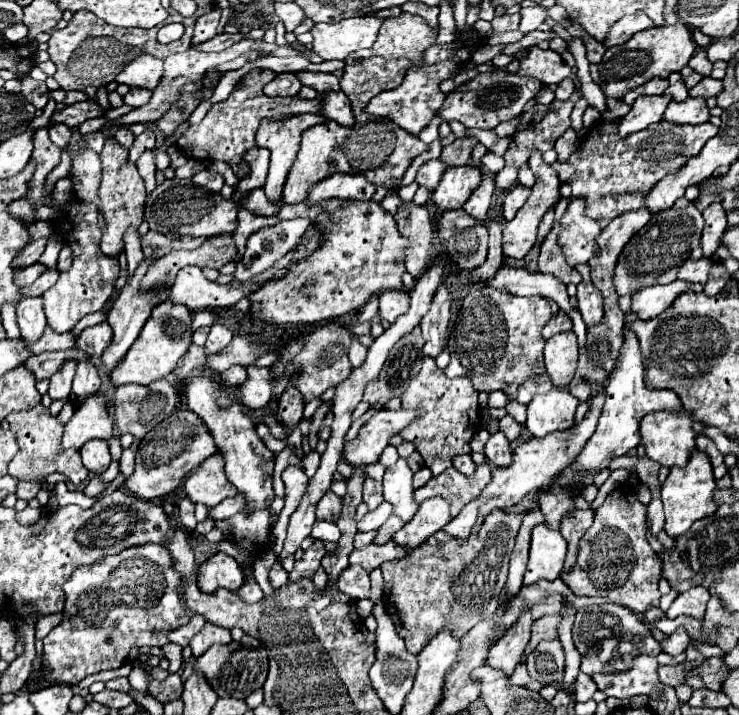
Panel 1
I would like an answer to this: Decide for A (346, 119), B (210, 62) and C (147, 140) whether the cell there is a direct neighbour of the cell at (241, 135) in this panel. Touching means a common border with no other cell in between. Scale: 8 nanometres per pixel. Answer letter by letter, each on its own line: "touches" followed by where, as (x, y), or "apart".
A: touches (321, 104)
B: apart
C: apart

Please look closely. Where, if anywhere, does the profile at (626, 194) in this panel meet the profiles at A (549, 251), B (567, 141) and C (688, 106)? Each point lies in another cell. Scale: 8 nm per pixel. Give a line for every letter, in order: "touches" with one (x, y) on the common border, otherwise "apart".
A: apart
B: touches (573, 151)
C: touches (684, 124)

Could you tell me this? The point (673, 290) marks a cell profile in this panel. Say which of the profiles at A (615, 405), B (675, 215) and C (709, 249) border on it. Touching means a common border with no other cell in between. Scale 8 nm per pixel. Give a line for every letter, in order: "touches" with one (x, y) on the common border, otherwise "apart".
A: touches (636, 313)
B: touches (653, 285)
C: apart

